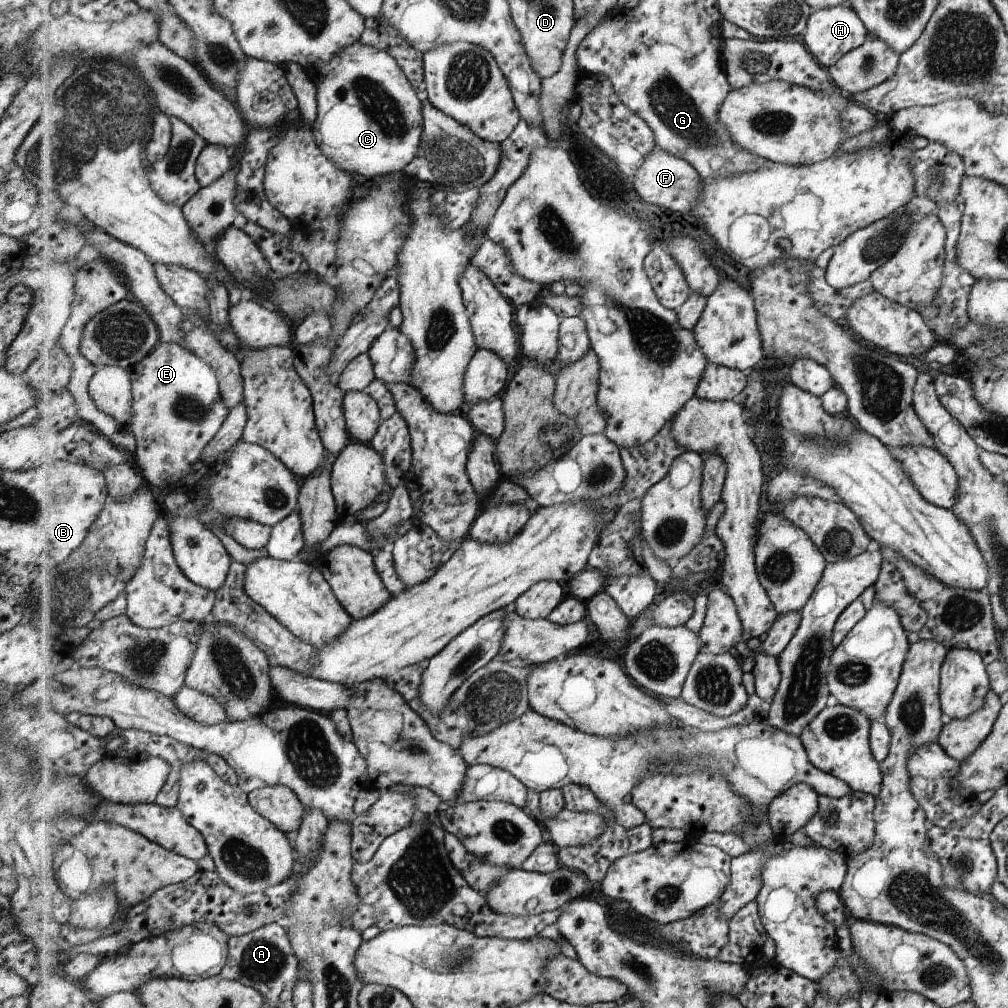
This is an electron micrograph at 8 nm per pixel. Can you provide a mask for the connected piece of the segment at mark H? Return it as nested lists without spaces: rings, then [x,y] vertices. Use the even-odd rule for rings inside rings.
[[[838,5],[817,11],[813,10],[809,18],[808,28],[803,34],[803,42],[813,56],[823,67],[831,68],[841,61],[849,52],[864,46],[868,40],[869,32],[861,21],[857,12],[849,5]]]

